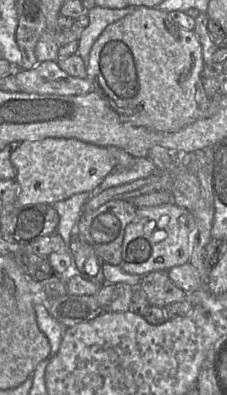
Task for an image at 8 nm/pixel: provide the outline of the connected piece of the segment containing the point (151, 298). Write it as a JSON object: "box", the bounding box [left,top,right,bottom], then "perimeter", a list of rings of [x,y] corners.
{"box":[139,271,187,308],"perimeter":[[[154,271],[142,276],[139,287],[152,306],[164,308],[187,299],[187,293],[171,281],[167,271]]]}

